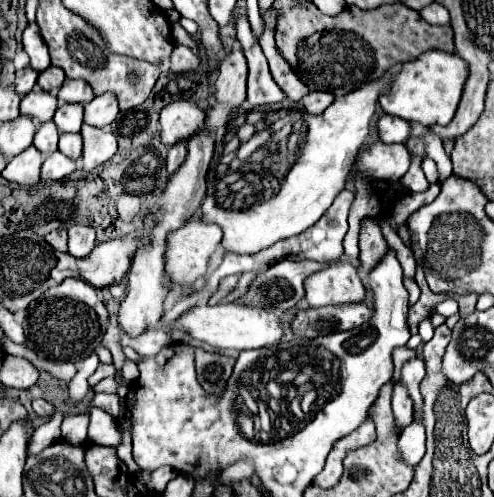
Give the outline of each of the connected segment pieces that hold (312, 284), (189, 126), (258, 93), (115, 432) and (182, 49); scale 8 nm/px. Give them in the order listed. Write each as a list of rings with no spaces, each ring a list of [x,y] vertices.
[[[341,260],[311,274],[305,280],[305,292],[311,308],[361,302],[365,298],[365,286],[355,266]]]
[[[187,100],[173,102],[161,110],[161,142],[171,148],[177,142],[187,142],[205,128],[205,112]]]
[[[245,14],[235,18],[237,26],[237,40],[241,42],[243,54],[247,58],[247,68],[249,68],[249,78],[247,78],[247,100],[251,106],[261,106],[261,104],[275,104],[285,100],[285,92],[275,84],[267,58],[261,52],[259,42],[255,40],[249,20]]]
[[[91,406],[87,414],[89,414],[89,440],[93,444],[117,448],[121,444],[121,430],[117,420],[95,406]]]
[[[175,46],[171,54],[171,72],[173,74],[187,74],[199,68],[199,58],[187,46]]]

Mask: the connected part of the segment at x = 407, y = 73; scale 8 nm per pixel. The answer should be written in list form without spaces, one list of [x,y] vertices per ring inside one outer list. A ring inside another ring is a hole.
[[[429,50],[411,62],[403,62],[399,66],[399,72],[391,76],[389,92],[379,96],[381,108],[387,114],[393,114],[393,116],[381,116],[377,120],[377,132],[381,142],[387,142],[387,144],[407,142],[409,138],[407,122],[411,120],[423,126],[435,126],[435,124],[447,126],[455,116],[465,80],[467,80],[467,64],[457,54],[447,54],[443,50]]]

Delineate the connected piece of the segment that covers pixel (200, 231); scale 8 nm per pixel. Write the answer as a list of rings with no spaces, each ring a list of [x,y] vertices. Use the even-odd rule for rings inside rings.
[[[195,218],[171,232],[167,238],[167,274],[171,282],[185,286],[205,276],[209,258],[219,248],[221,236],[217,224],[205,224]]]

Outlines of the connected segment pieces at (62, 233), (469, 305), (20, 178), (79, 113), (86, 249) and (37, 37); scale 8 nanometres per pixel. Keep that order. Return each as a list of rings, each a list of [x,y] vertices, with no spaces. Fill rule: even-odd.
[[[59,230],[59,232],[51,232],[45,236],[45,240],[55,248],[55,250],[61,250],[61,252],[67,252],[67,230]]]
[[[465,294],[465,296],[457,296],[457,302],[459,302],[459,314],[461,316],[467,316],[475,310],[475,302],[477,302],[477,294]]]
[[[29,146],[25,152],[15,156],[7,164],[7,168],[1,172],[1,176],[19,186],[35,186],[35,184],[39,184],[41,164],[43,164],[43,154],[35,146]]]
[[[61,104],[55,112],[53,122],[57,124],[59,132],[79,132],[83,124],[83,106],[81,104]]]
[[[87,226],[69,228],[69,254],[75,258],[87,256],[95,248],[95,230]]]
[[[35,22],[29,24],[29,26],[25,28],[25,32],[23,32],[23,48],[25,48],[27,56],[31,58],[31,68],[35,68],[37,72],[43,72],[45,68],[51,66],[47,44],[45,44],[45,40],[41,38],[39,26],[37,26]]]

